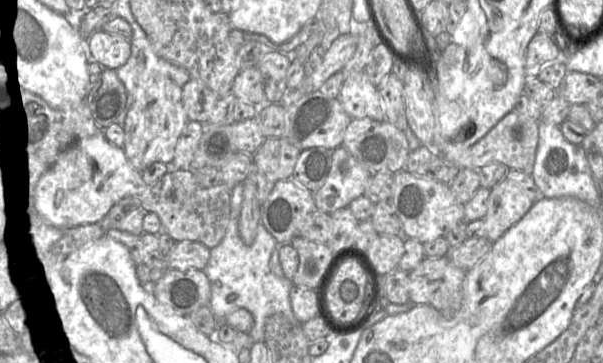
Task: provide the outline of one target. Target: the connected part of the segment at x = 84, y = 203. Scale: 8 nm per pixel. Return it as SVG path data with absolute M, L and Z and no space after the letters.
M102 132L79 139L59 153L40 185L40 206L54 224L61 228L70 228L99 222L120 200L126 197L139 199L148 192L150 187L143 180L140 171L130 164L123 147L110 143Z

